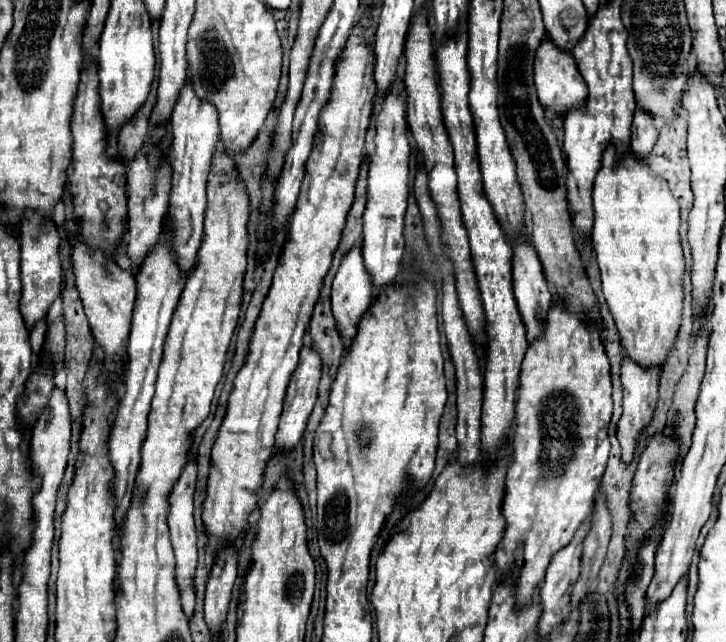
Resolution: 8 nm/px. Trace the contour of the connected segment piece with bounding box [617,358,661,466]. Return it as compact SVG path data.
M623 358L623 366L621 366L621 382L623 382L623 416L617 424L617 440L621 444L621 462L623 466L629 466L633 462L635 456L635 448L637 448L637 436L649 426L655 406L657 406L657 398L659 398L659 376L661 370L659 368L641 368L639 364Z

